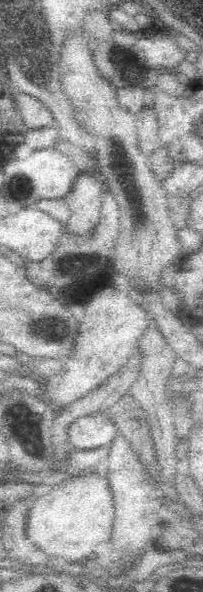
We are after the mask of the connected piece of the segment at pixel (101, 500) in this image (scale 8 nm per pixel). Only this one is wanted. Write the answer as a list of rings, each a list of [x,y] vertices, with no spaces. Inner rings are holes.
[[[86,471],[76,475],[74,479],[66,479],[58,483],[56,489],[40,497],[28,516],[30,539],[40,541],[40,549],[48,555],[54,555],[53,561],[60,562],[56,557],[64,557],[68,561],[86,559],[94,555],[94,549],[100,543],[110,539],[114,523],[114,503],[108,477],[96,471]]]

